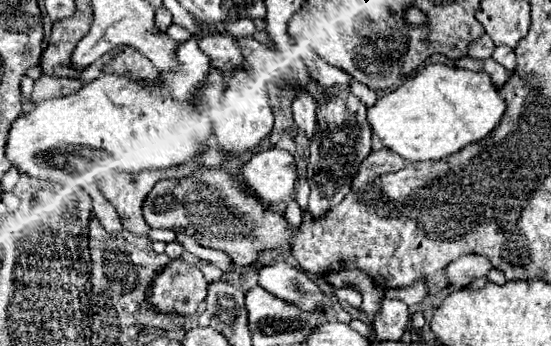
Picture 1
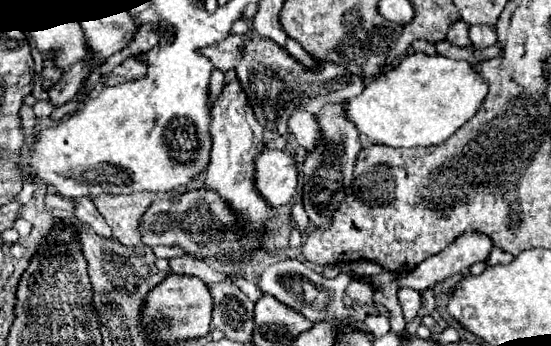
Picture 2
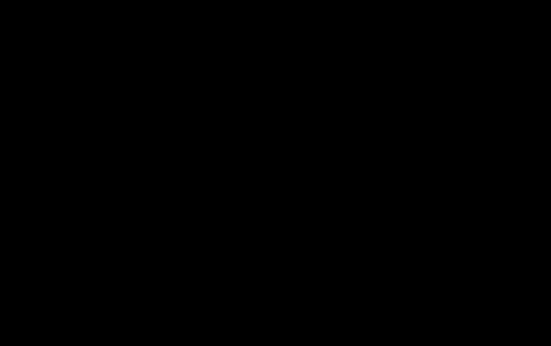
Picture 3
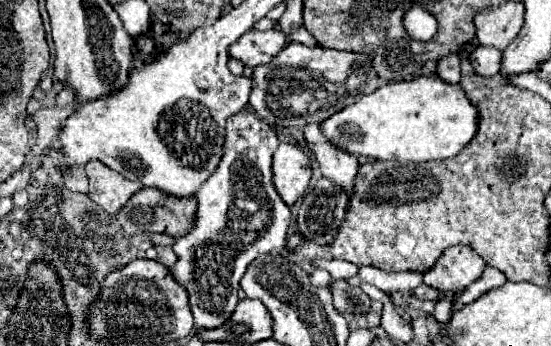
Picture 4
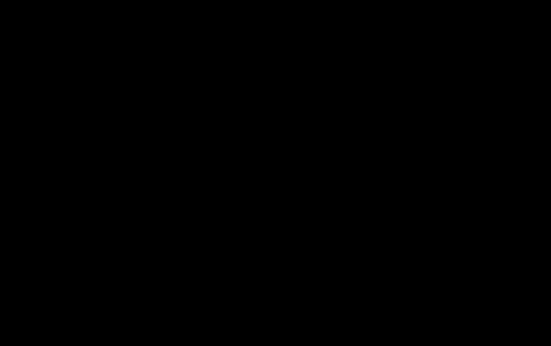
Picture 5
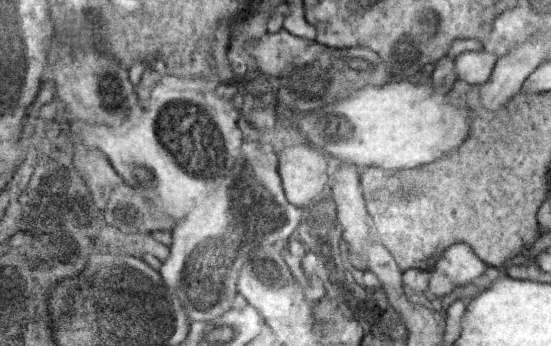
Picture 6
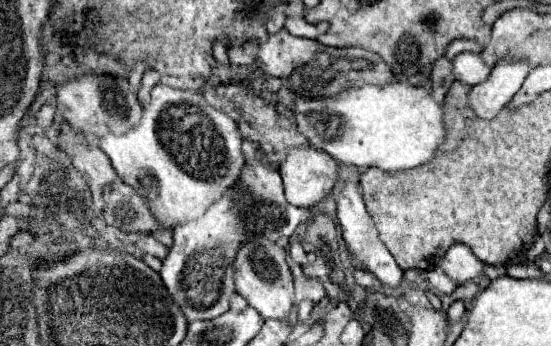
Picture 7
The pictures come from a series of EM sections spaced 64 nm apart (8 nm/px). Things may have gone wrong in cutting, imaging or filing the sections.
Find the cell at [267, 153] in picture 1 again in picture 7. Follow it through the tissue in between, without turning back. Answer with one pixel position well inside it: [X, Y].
[308, 176]

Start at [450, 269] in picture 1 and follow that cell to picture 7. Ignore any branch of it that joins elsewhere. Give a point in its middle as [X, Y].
[458, 262]

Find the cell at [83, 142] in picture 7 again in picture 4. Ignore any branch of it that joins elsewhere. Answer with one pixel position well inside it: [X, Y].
[107, 189]

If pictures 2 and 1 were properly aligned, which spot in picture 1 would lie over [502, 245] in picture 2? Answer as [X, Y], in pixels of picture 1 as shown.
[497, 266]

